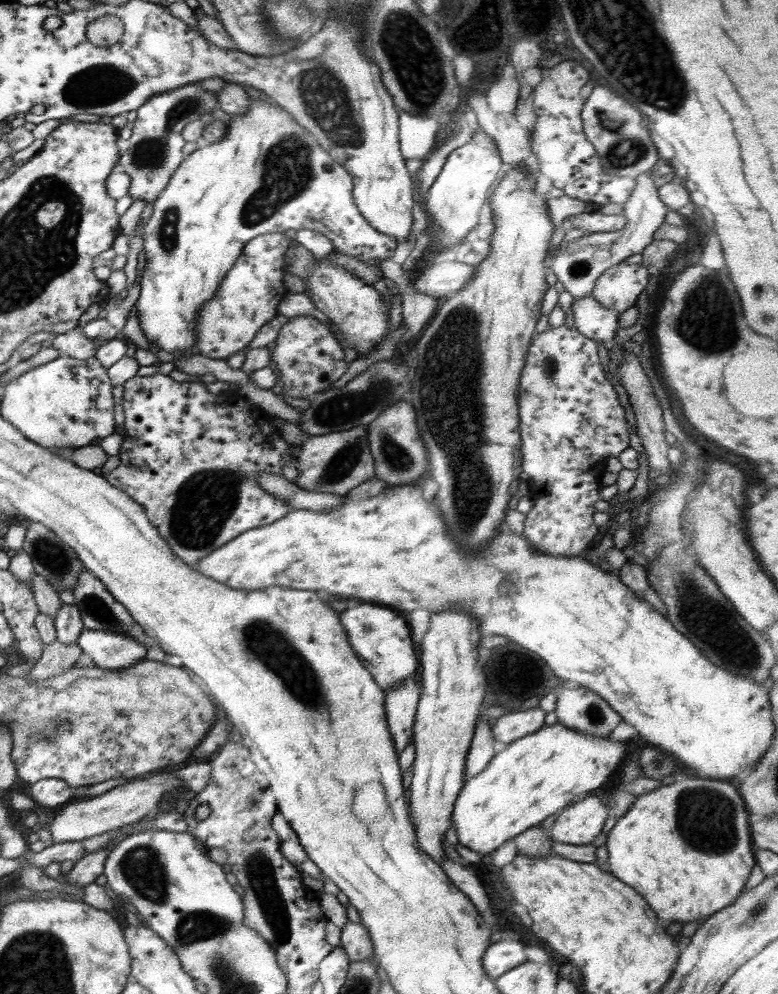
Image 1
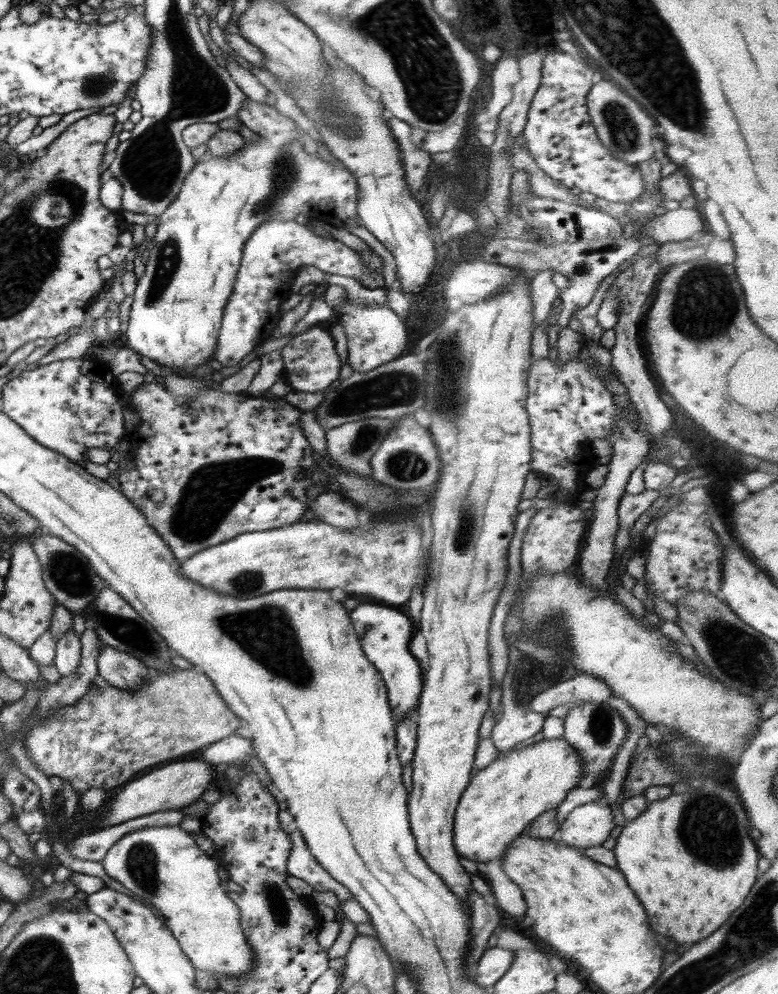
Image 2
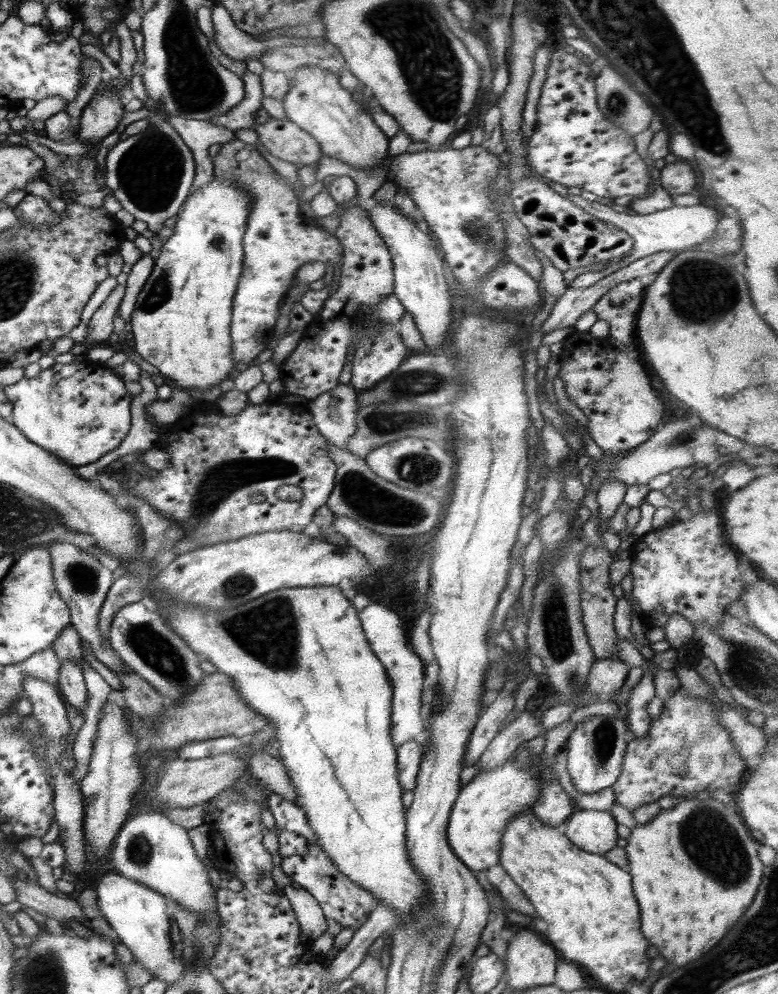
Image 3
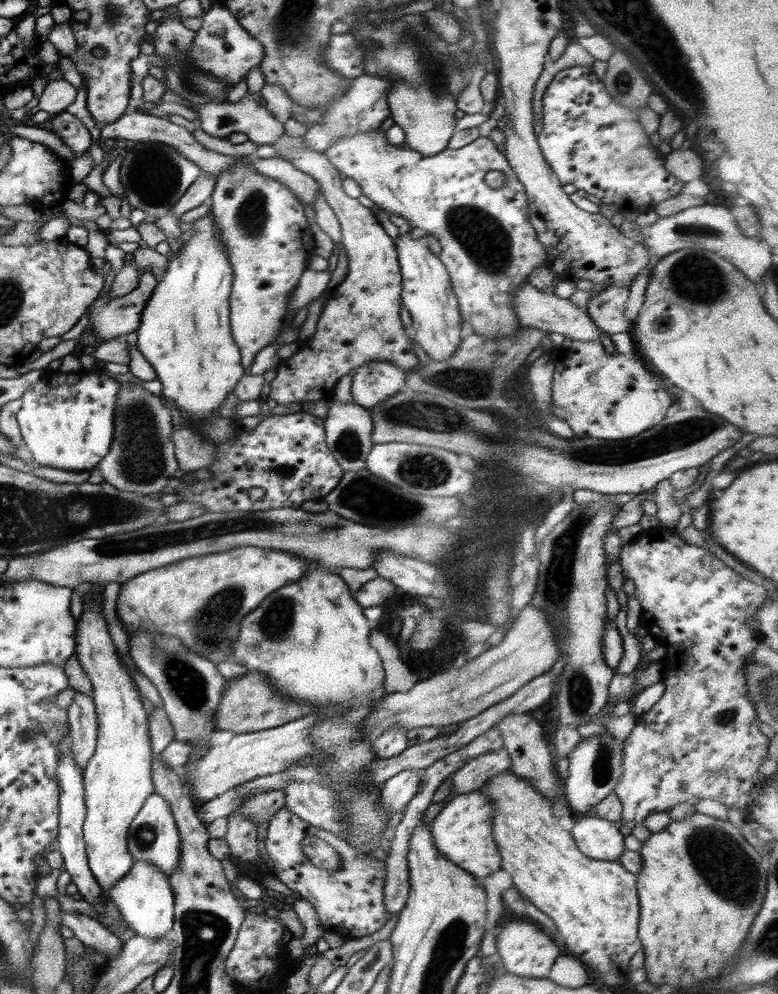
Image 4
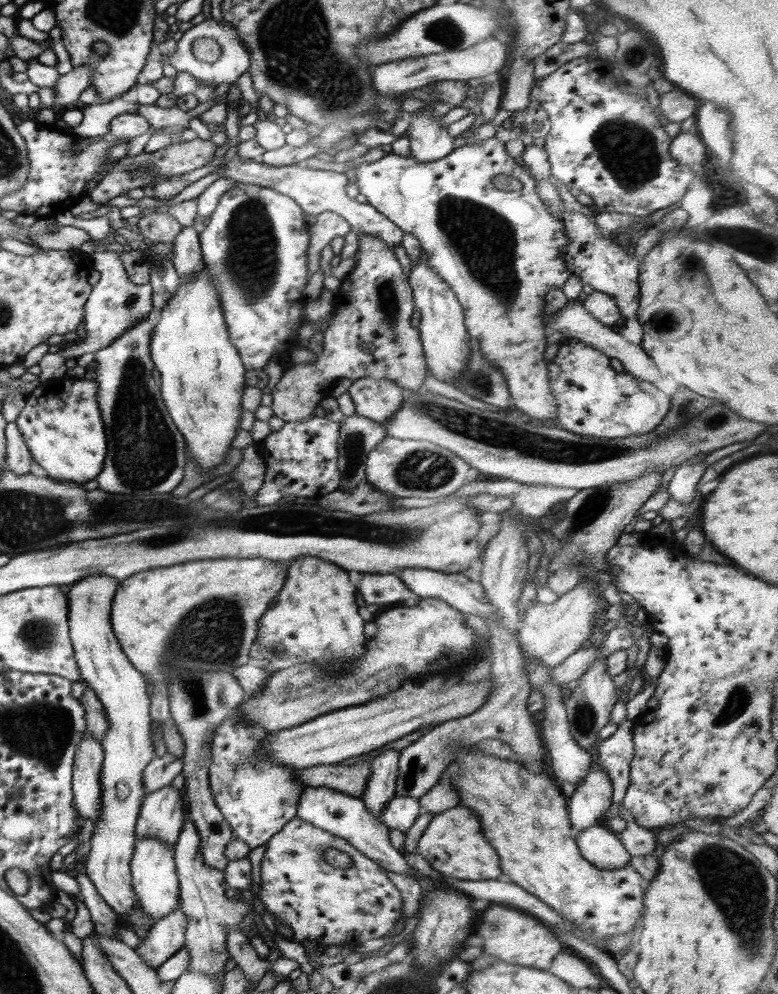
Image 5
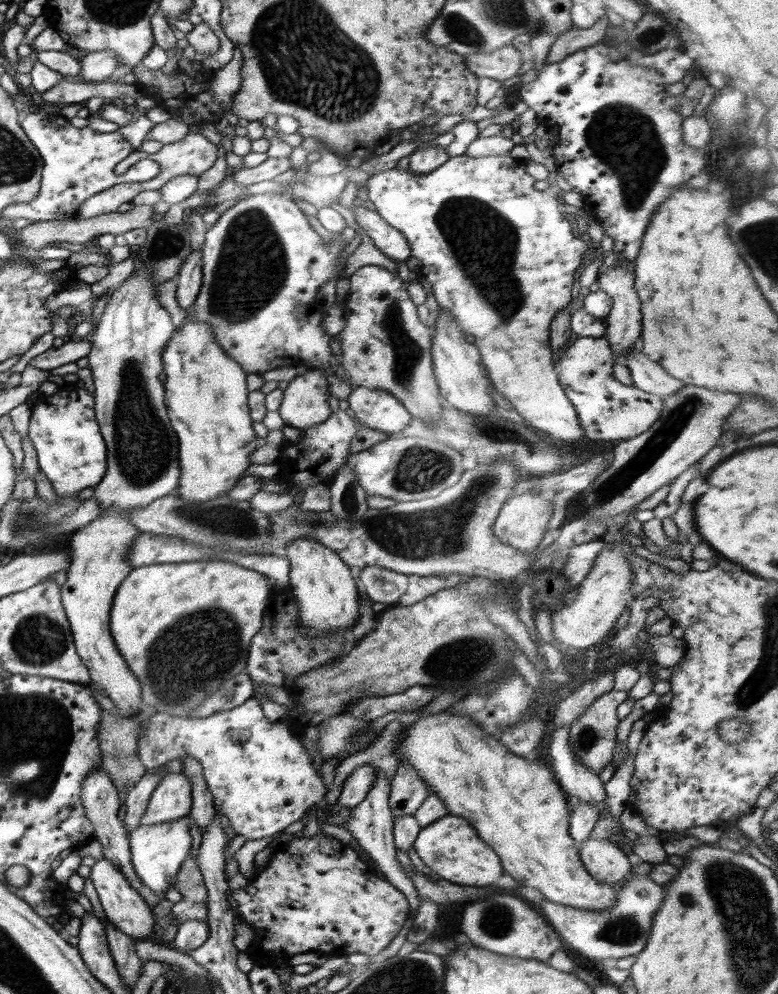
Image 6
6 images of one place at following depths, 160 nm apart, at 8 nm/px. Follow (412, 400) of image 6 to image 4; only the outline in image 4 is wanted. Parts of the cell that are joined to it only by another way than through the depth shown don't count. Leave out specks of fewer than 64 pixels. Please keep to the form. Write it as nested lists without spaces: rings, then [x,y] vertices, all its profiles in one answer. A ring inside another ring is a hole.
[[[284,133],[272,145],[278,157],[313,176],[319,184],[322,196],[340,221],[348,272],[346,278],[330,292],[315,333],[301,344],[296,354],[280,360],[276,377],[271,381],[269,402],[292,404],[329,399],[340,378],[371,360],[391,362],[405,372],[416,369],[421,363],[414,354],[410,330],[404,328],[400,318],[403,306],[400,298],[402,275],[395,242],[384,231],[371,209],[343,191],[341,172],[334,168],[324,153],[305,146],[303,136],[291,137]]]

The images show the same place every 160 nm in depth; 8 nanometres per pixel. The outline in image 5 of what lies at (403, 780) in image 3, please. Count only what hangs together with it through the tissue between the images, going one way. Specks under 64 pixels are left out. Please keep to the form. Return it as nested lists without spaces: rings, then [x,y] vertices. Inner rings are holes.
[[[396,792],[393,799],[384,808],[380,820],[389,829],[400,830],[406,834],[422,812],[418,798],[402,796]]]

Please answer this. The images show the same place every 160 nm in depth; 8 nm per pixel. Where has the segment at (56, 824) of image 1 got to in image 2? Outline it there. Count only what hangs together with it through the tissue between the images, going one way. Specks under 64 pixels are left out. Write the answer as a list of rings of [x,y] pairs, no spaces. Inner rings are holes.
[[[191,759],[187,761],[176,760],[162,768],[153,770],[143,777],[130,780],[116,798],[110,801],[110,809],[98,819],[99,827],[109,827],[122,824],[124,821],[138,818],[153,812],[166,810],[180,810],[184,806],[196,802],[214,780],[211,765],[206,761]]]

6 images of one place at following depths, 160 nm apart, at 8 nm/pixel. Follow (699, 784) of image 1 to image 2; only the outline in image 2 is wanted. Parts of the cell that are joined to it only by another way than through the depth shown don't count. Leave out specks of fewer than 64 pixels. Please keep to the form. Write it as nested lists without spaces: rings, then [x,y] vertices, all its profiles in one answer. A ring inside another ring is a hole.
[[[716,784],[711,790],[696,787],[680,794],[649,803],[649,807],[629,821],[615,838],[613,853],[618,870],[626,876],[628,886],[642,902],[650,928],[676,940],[678,944],[694,944],[718,930],[730,914],[746,899],[750,889],[760,875],[758,861],[761,854],[757,844],[749,835],[751,824],[739,795],[732,789]]]

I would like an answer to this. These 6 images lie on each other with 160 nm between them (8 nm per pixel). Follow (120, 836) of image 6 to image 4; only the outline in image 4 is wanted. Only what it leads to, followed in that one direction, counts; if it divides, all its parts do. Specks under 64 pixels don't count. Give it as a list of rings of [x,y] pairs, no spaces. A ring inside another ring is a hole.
[[[75,690],[74,701],[66,709],[69,722],[69,749],[76,766],[83,771],[97,745],[97,714],[93,698]]]

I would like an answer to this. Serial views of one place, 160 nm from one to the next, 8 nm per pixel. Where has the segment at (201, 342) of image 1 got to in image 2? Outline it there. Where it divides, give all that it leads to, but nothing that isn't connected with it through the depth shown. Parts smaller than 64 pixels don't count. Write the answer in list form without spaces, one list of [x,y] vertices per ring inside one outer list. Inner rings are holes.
[[[270,219],[246,240],[233,291],[222,315],[218,344],[213,358],[222,366],[236,366],[256,347],[272,336],[282,316],[282,303],[290,296],[295,273],[303,266],[316,266],[330,274],[351,276],[369,289],[384,287],[382,272],[367,268],[359,253],[332,237],[318,236],[310,224],[298,224],[296,219]]]

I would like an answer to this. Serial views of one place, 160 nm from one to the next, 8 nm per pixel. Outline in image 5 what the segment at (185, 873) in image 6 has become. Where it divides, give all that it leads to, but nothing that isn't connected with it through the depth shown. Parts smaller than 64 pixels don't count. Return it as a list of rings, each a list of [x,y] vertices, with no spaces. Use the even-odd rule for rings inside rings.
[[[176,907],[169,915],[154,920],[148,936],[135,950],[150,968],[156,970],[180,950],[185,942],[188,917]]]

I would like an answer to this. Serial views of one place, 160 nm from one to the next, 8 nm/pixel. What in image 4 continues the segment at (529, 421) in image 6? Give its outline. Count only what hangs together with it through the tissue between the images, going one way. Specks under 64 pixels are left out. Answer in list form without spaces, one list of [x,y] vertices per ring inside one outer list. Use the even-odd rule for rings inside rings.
[[[376,128],[368,132],[359,132],[352,136],[343,136],[343,138],[339,138],[324,154],[334,168],[341,172],[342,176],[354,179],[360,185],[362,194],[370,198],[375,206],[379,206],[379,208],[385,210],[388,214],[391,212],[392,214],[397,214],[405,218],[412,228],[421,228],[440,242],[441,252],[439,259],[443,262],[443,265],[448,271],[454,294],[458,300],[462,321],[468,322],[476,335],[489,338],[490,340],[500,340],[501,338],[513,338],[513,336],[519,332],[522,326],[515,313],[512,299],[514,299],[517,288],[519,288],[523,282],[527,282],[530,274],[535,271],[535,268],[541,266],[541,264],[547,263],[547,252],[544,250],[543,244],[538,240],[537,230],[530,224],[529,216],[527,215],[528,201],[524,185],[518,180],[514,169],[510,168],[510,164],[508,164],[508,160],[506,160],[506,156],[504,156],[502,152],[502,148],[496,146],[494,141],[489,137],[478,137],[478,139],[470,144],[462,146],[462,148],[458,148],[457,150],[445,148],[442,153],[424,156],[410,148],[403,149],[390,144],[387,141],[385,133],[378,131],[378,128]],[[488,170],[502,170],[502,172],[506,174],[506,178],[508,178],[508,180],[506,180],[506,186],[500,188],[500,190],[494,190],[494,188],[490,188],[490,186],[486,186],[484,174],[486,174]]]

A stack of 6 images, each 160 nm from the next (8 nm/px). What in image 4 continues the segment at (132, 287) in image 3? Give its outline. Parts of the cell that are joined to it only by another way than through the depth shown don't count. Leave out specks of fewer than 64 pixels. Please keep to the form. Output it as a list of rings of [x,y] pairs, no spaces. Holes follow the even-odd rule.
[[[140,268],[139,272],[138,286],[126,296],[108,298],[107,293],[90,306],[88,316],[93,324],[93,332],[103,341],[125,336],[139,327],[142,311],[159,283],[151,270]]]

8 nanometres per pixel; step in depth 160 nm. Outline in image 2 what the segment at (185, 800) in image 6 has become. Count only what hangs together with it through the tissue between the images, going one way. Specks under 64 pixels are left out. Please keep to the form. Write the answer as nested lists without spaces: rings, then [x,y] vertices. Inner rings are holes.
[[[158,825],[129,832],[110,847],[101,863],[110,878],[123,884],[134,894],[134,898],[158,912],[194,968],[208,970],[214,977],[222,978],[242,978],[250,974],[254,953],[240,926],[240,909],[230,897],[227,887],[221,883],[218,863],[206,855],[179,825]]]

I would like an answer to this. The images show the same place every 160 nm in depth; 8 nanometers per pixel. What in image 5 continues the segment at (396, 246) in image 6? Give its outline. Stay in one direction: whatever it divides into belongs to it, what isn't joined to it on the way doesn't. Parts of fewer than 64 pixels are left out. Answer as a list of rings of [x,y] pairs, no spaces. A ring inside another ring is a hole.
[[[212,157],[212,161],[206,165],[206,170],[210,174],[218,174],[221,178],[228,177],[236,182],[244,184],[256,184],[264,188],[277,190],[280,194],[288,195],[292,200],[298,203],[298,206],[307,212],[316,216],[321,212],[335,212],[343,216],[351,226],[351,238],[344,245],[341,251],[341,258],[345,260],[357,252],[356,240],[353,235],[359,232],[371,234],[380,240],[383,240],[390,248],[400,245],[404,231],[398,228],[389,218],[386,218],[381,212],[378,212],[368,203],[360,203],[356,199],[350,198],[346,192],[346,185],[349,183],[344,173],[330,170],[313,170],[301,167],[300,164],[290,166],[270,167],[260,161],[251,159],[242,159],[234,157],[230,161],[224,161],[224,157]]]

